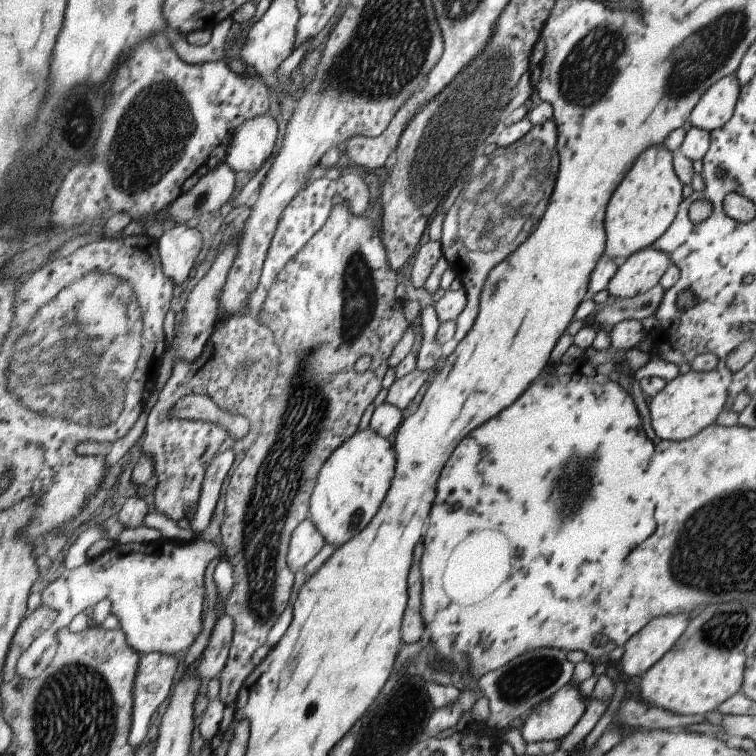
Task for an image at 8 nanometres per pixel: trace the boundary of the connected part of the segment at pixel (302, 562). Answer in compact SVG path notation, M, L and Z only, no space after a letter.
M311 516L306 518L292 534L288 565L295 572L305 569L326 544L325 535L316 527Z

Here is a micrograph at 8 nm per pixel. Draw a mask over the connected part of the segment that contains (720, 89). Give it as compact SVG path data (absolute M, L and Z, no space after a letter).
M736 73L719 79L695 107L690 116L692 126L709 132L723 128L734 117L739 91L740 84Z

